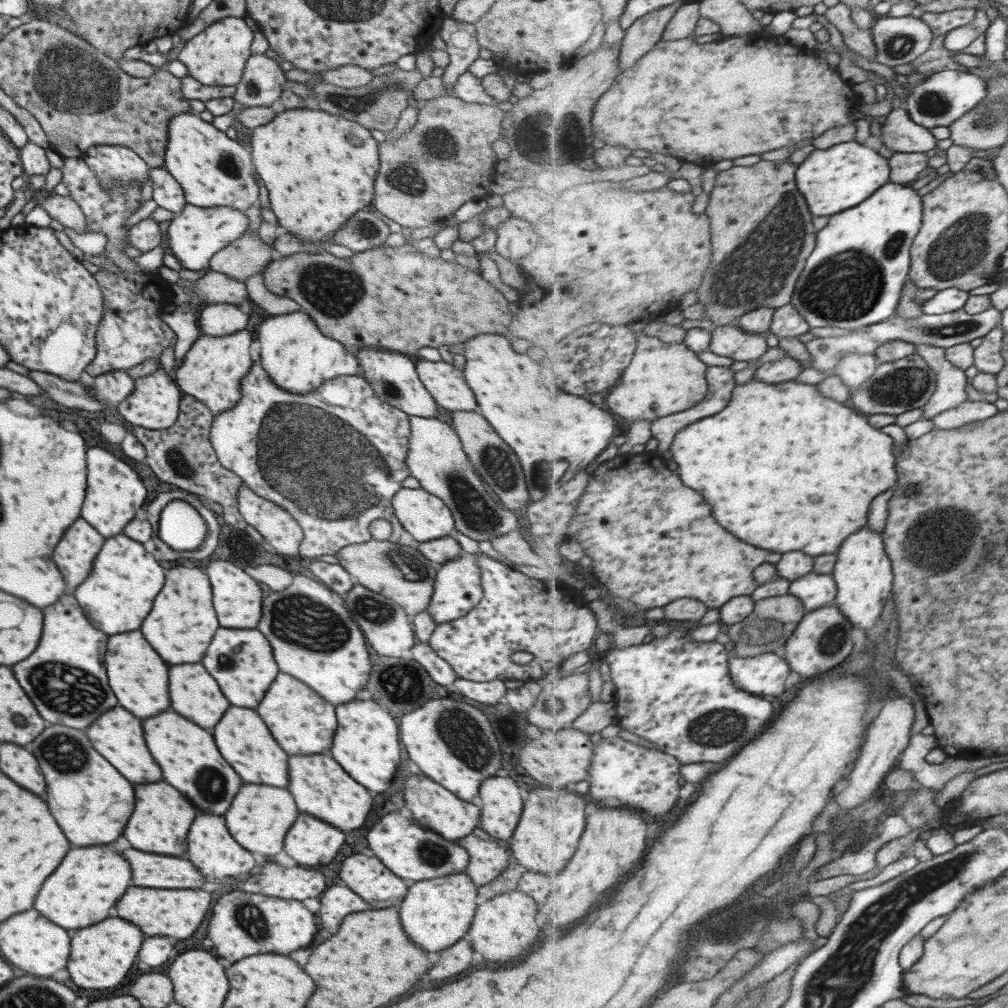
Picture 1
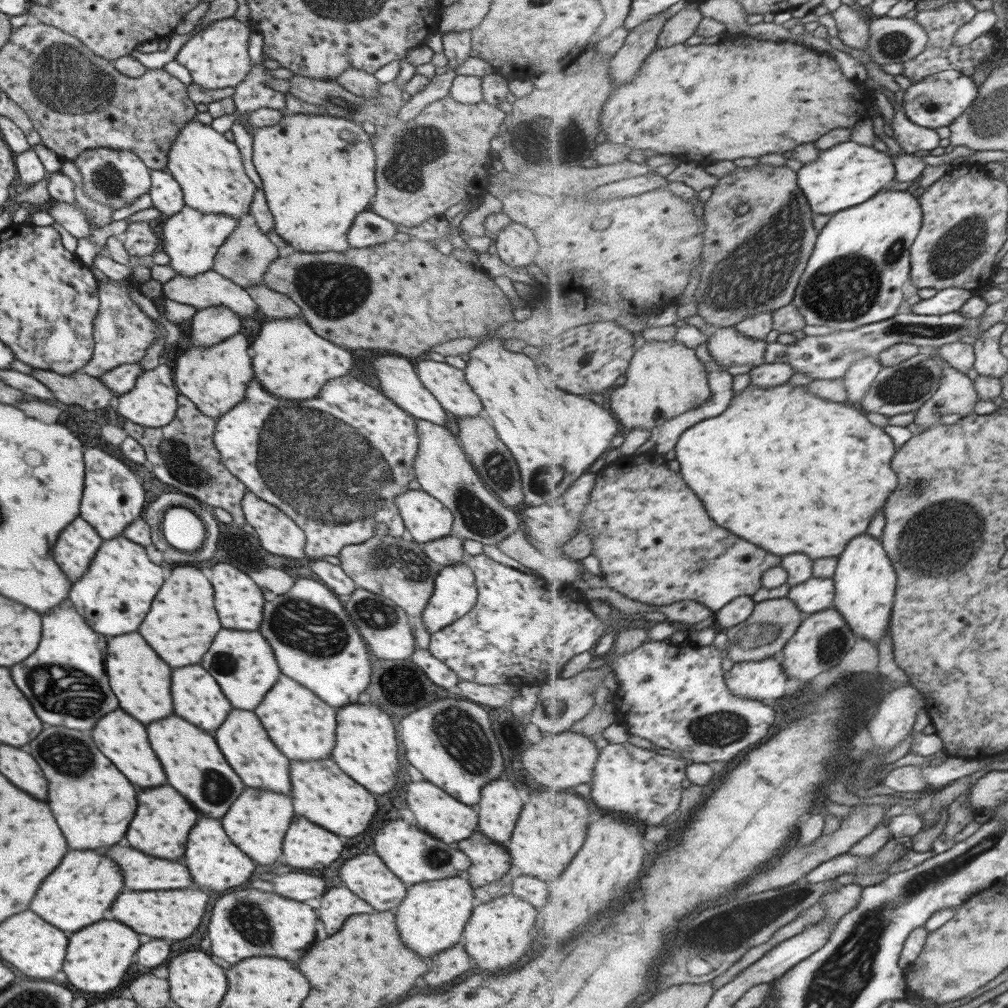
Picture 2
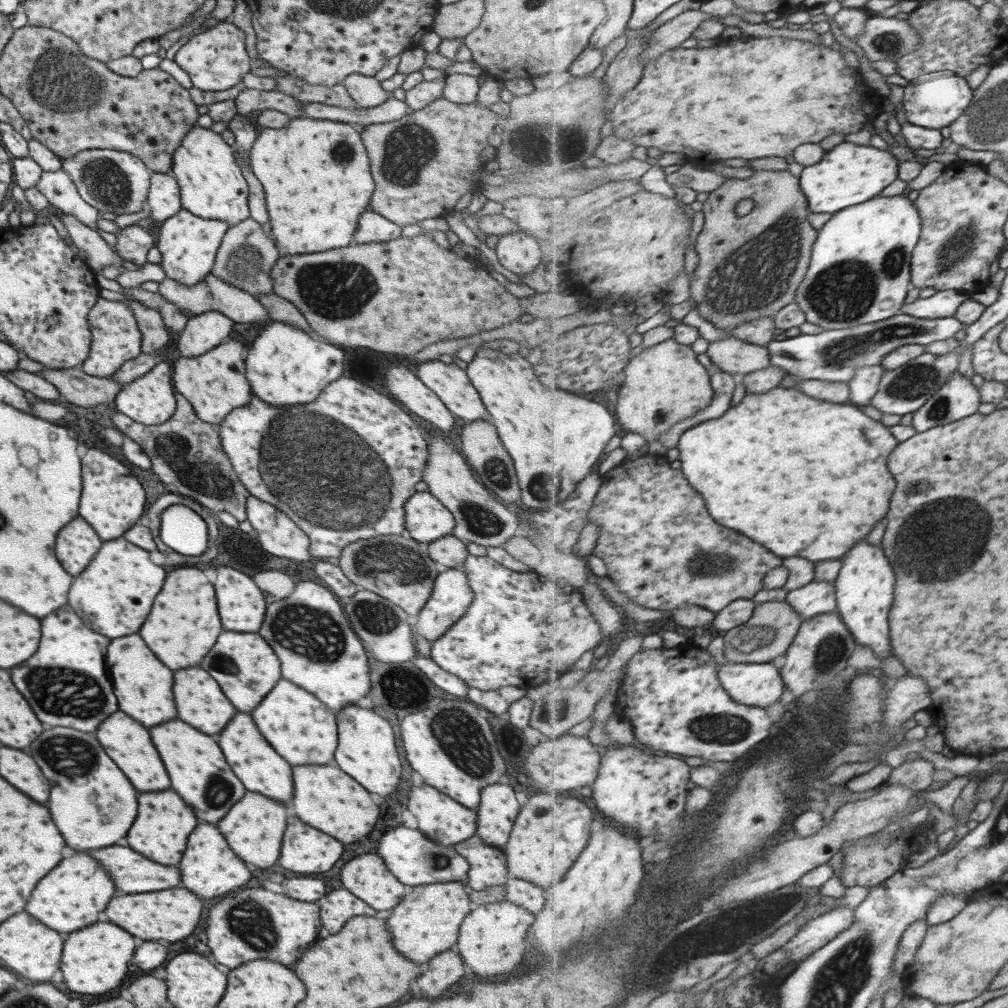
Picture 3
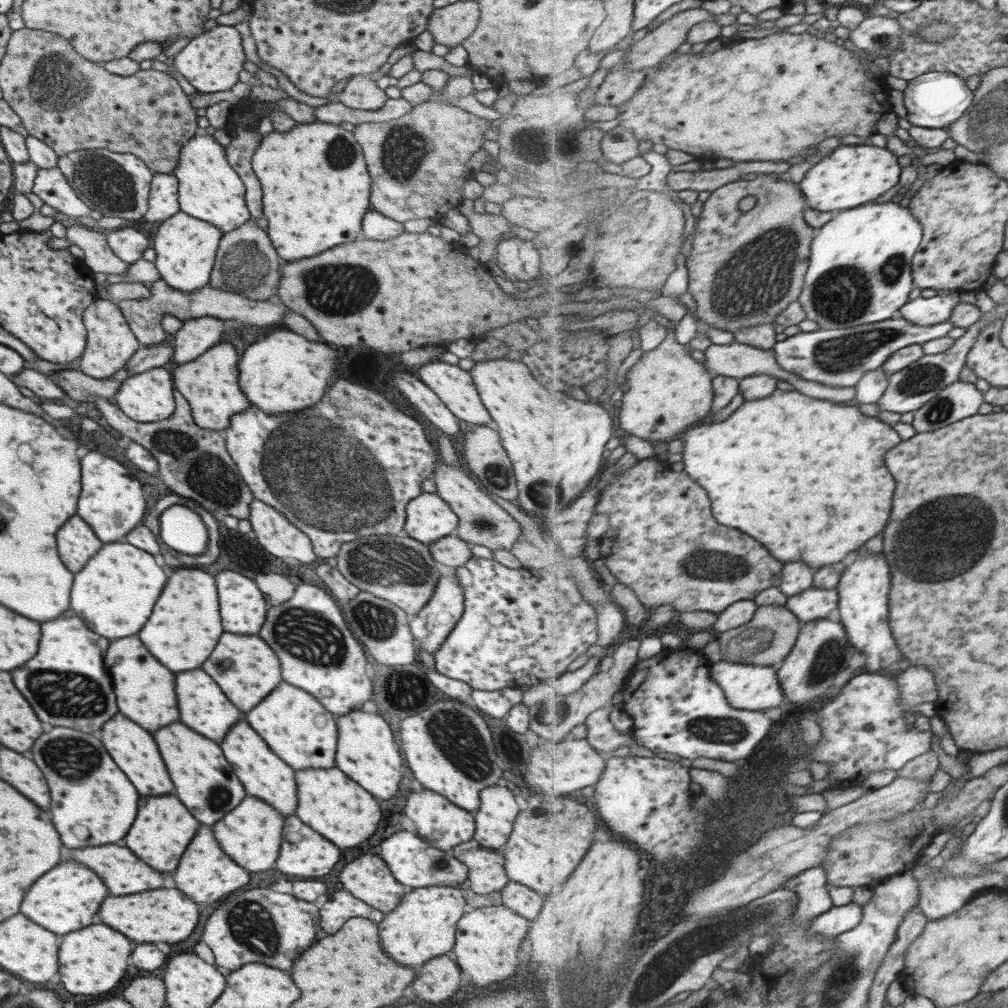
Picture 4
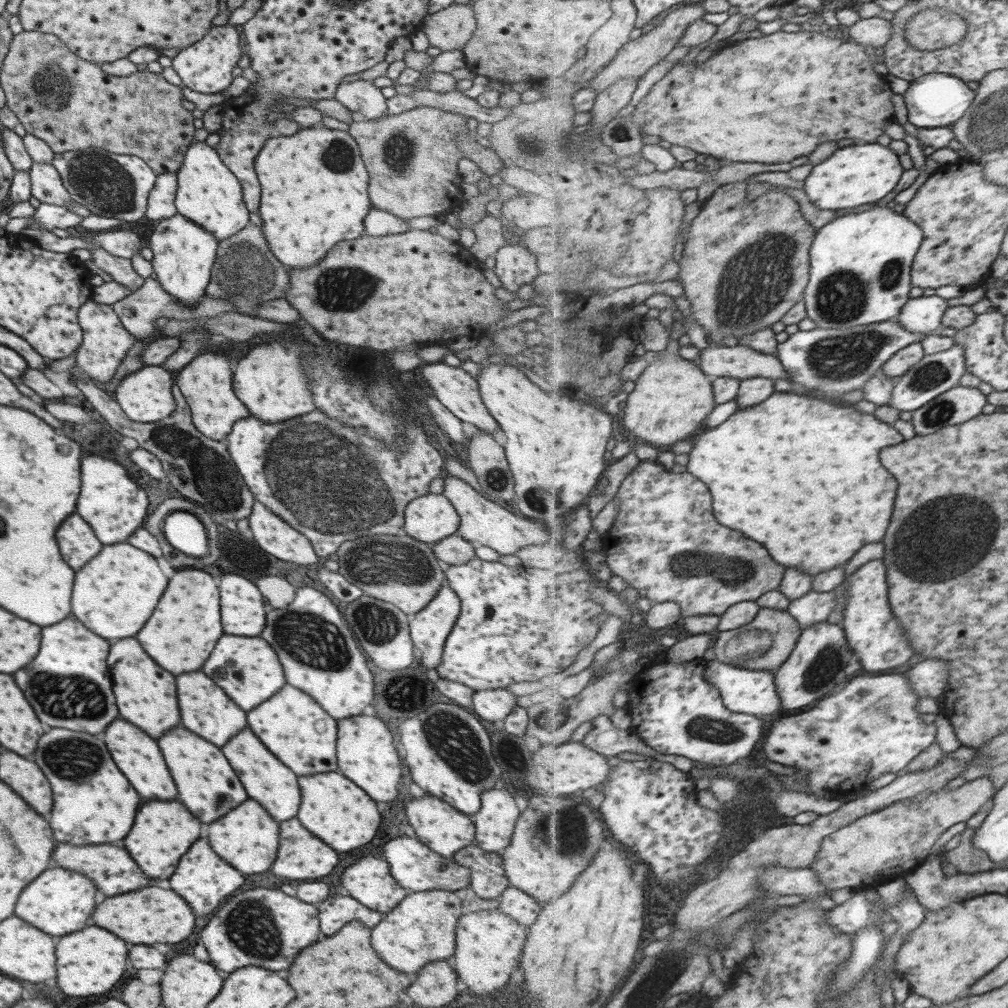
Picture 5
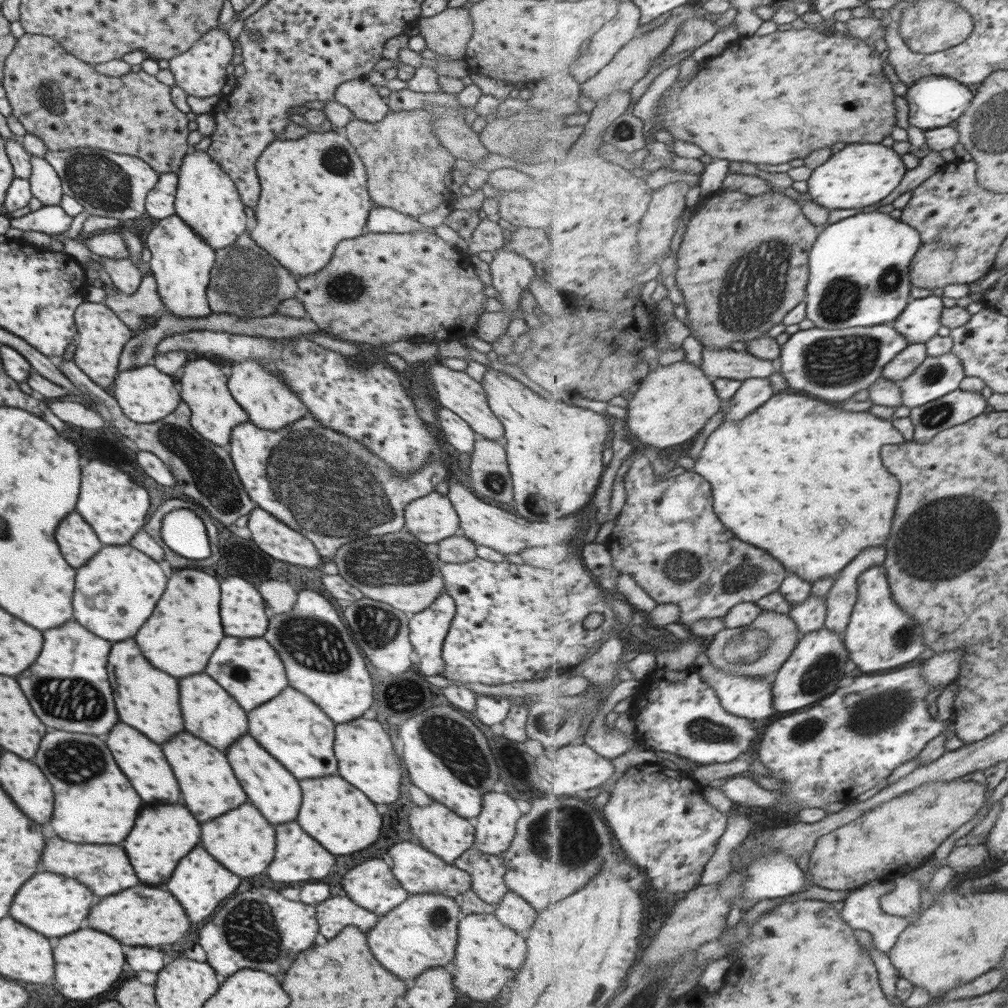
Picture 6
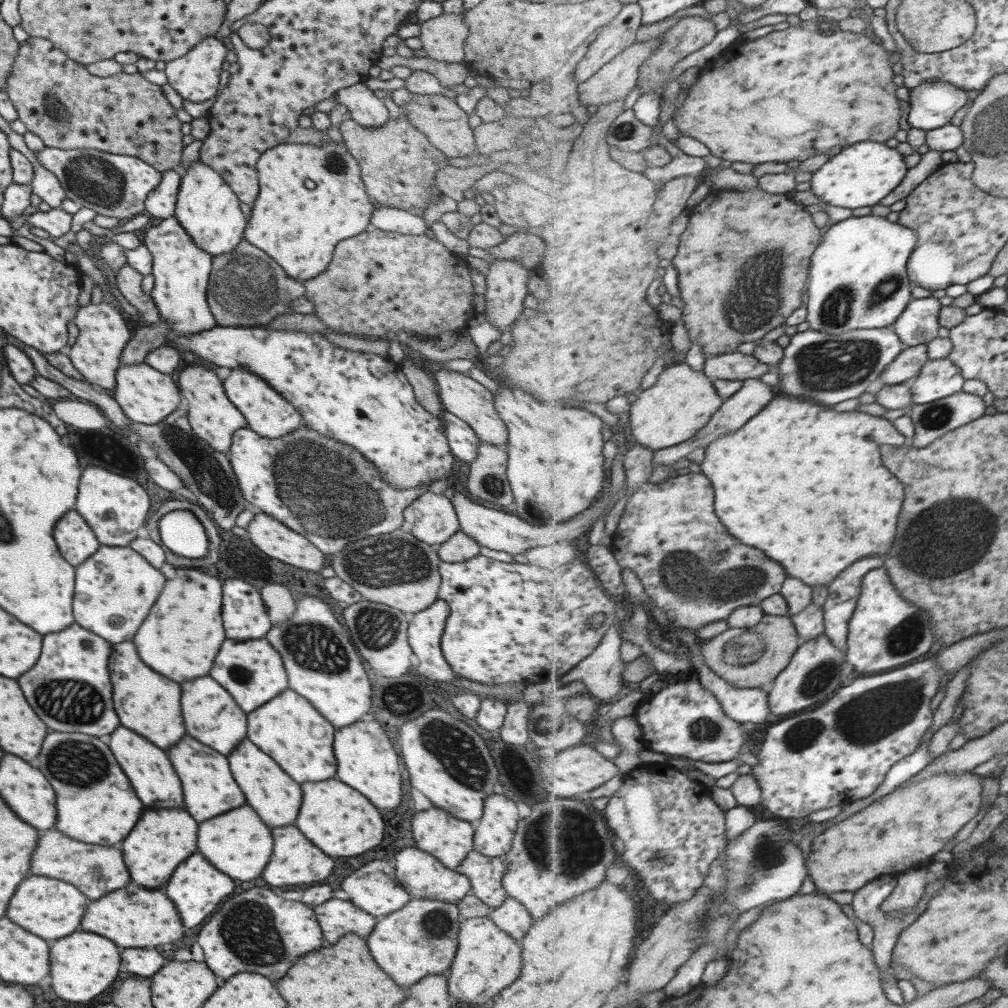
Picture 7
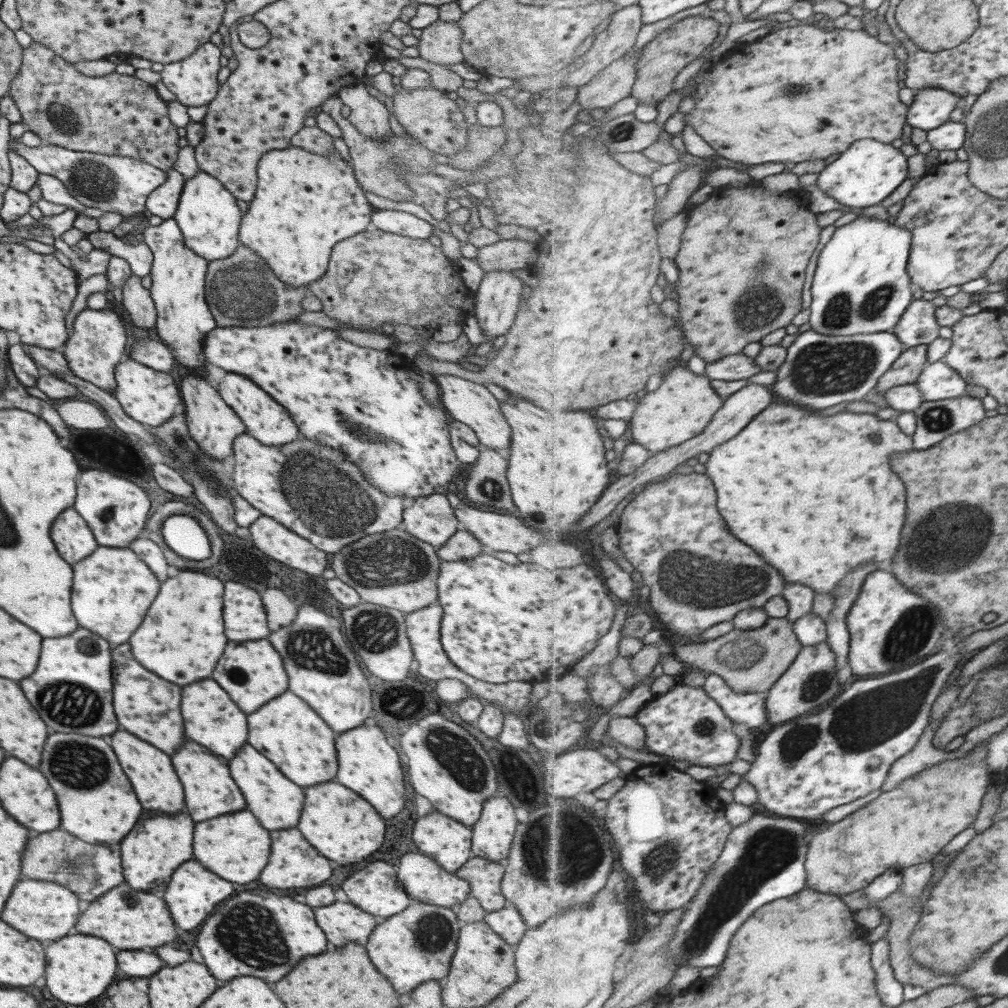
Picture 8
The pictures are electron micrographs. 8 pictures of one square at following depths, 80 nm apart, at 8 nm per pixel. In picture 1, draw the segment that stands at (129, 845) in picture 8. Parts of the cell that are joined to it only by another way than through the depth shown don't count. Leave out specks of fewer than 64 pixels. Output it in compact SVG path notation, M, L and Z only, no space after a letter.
M155 782L155 784L135 784L135 808L129 816L123 838L131 844L131 848L137 848L141 852L155 852L165 856L185 856L187 844L185 836L189 830L191 820L195 818L195 808L169 784Z

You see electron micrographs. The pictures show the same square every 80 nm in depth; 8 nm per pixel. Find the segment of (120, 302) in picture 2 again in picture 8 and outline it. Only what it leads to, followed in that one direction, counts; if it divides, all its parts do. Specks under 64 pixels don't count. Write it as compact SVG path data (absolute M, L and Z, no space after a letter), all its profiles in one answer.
M107 306L101 310L85 308L79 311L72 324L73 333L59 349L73 376L95 384L103 391L115 389L114 370L116 364L123 360L127 340L125 326L121 320L122 317Z

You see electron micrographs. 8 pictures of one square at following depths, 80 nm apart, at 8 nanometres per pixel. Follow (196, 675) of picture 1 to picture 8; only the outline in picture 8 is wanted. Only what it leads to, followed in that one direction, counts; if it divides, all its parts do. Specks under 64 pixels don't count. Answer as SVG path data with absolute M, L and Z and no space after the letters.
M201 680L197 684L181 688L181 718L185 726L185 736L189 740L209 748L213 754L219 754L227 760L247 740L245 714L229 700L229 696L213 680Z

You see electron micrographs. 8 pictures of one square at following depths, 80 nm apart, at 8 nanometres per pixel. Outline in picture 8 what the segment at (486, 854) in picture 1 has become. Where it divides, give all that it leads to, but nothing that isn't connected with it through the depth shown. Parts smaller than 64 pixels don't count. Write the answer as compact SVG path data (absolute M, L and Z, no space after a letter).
M472 856L457 868L454 875L469 883L469 896L476 898L481 908L493 912L503 908L507 902L500 891L503 872L503 863Z

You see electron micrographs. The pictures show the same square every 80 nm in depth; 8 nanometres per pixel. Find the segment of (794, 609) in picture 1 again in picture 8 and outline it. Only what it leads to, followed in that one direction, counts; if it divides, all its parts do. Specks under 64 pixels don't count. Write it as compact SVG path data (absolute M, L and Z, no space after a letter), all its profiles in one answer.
M770 617L761 628L748 631L735 628L731 634L715 640L681 645L677 648L676 654L684 662L691 664L695 670L721 675L737 692L758 692L766 695L792 666L802 647L793 621L787 617Z

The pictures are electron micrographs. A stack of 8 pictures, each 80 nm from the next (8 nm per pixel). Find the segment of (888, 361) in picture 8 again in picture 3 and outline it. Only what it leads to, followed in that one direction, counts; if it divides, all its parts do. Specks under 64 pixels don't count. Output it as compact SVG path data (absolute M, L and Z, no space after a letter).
M901 312L887 320L881 320L880 323L863 324L849 329L822 330L821 334L801 334L780 342L773 341L767 348L771 353L772 365L779 365L800 380L848 383L855 378L857 369L882 365L885 357L897 348L909 344L921 344L926 348L933 342L954 338L957 332L968 328L957 317L917 318Z

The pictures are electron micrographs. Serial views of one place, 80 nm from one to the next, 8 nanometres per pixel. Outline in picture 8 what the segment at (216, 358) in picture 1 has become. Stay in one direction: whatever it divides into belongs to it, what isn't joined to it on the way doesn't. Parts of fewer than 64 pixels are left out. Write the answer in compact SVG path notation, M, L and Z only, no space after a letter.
M201 373L185 374L179 384L181 407L190 437L211 460L222 461L225 456L232 454L232 442L246 430L239 417L229 408L228 404L219 396L214 383Z

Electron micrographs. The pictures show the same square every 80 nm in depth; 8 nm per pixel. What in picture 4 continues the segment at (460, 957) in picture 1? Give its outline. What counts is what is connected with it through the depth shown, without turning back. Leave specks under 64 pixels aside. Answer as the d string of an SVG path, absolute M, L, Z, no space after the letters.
M441 955L426 960L419 968L417 978L411 982L411 990L419 1000L441 1004L459 986L460 968L449 956Z

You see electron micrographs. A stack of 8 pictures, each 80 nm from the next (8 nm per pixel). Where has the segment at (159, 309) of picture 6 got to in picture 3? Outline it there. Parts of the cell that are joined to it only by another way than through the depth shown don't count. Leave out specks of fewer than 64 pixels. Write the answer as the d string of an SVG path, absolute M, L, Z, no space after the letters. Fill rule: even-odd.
M210 272L205 275L203 280L192 284L191 287L186 287L180 282L167 277L157 283L157 293L160 294L161 298L176 305L180 311L184 311L189 317L197 316L202 312L217 311L230 318L234 324L252 325L254 323L263 324L263 322L270 321L265 308L262 307L262 304L254 296L236 286L231 286L220 278L214 277ZM129 304L135 317L137 329L141 332L140 353L159 352L167 342L166 328L154 308L142 304Z

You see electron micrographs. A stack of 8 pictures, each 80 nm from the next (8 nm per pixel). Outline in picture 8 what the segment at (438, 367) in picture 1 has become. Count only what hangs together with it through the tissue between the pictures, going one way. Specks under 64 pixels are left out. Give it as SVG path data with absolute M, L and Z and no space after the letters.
M438 375L434 378L439 387L439 404L449 418L466 424L477 437L483 448L496 451L509 446L511 431L500 411L500 403L483 385L452 375Z

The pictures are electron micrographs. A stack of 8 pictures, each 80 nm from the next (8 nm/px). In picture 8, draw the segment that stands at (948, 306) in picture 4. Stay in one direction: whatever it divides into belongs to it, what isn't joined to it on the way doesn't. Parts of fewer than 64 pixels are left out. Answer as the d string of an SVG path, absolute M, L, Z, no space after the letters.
M915 299L900 323L895 328L897 337L908 348L921 344L929 345L939 338L939 328L935 304L931 300Z

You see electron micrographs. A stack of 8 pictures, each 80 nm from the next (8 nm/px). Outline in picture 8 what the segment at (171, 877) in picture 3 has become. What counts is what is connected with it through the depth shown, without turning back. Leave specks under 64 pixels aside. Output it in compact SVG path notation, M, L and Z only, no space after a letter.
M63 830L43 832L29 838L29 844L25 846L25 852L21 856L21 874L33 880L57 882L69 888L79 900L89 900L89 902L123 882L117 850L85 844Z

